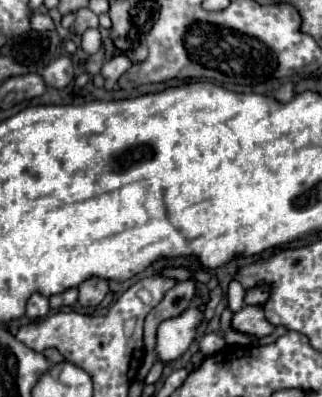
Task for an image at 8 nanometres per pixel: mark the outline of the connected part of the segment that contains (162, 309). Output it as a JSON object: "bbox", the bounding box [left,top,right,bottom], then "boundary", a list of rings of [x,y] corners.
{"bbox":[136,281,195,381],"boundary":[[[181,281],[171,291],[167,291],[167,295],[163,297],[163,301],[157,307],[153,307],[149,311],[149,315],[145,319],[145,359],[143,359],[136,377],[138,381],[145,379],[158,359],[155,351],[155,335],[157,335],[159,323],[165,319],[171,319],[175,315],[181,315],[189,307],[193,297],[195,297],[193,281]]]}

